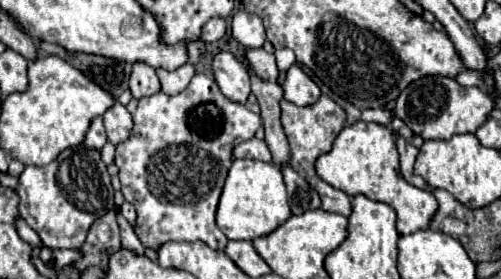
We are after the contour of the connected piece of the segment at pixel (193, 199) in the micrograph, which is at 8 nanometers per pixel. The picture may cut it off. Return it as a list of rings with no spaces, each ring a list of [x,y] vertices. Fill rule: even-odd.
[[[196,73],[194,79],[190,81],[190,85],[178,93],[178,95],[166,95],[162,91],[154,93],[152,97],[142,97],[136,111],[134,111],[134,127],[132,127],[132,133],[128,137],[128,141],[122,141],[120,145],[116,145],[116,165],[120,167],[120,183],[122,183],[122,193],[124,193],[124,199],[128,203],[132,203],[136,207],[136,213],[138,213],[138,219],[136,219],[136,235],[140,237],[140,241],[144,243],[144,247],[152,247],[152,249],[158,249],[162,243],[166,241],[204,241],[208,247],[212,249],[224,249],[226,243],[228,243],[228,237],[216,227],[216,221],[214,221],[214,209],[218,207],[218,199],[220,199],[220,193],[222,193],[222,187],[224,187],[224,181],[226,181],[226,175],[228,175],[228,169],[232,165],[232,149],[240,143],[240,141],[246,141],[246,139],[252,139],[254,133],[262,127],[262,117],[258,113],[252,113],[250,109],[246,109],[244,105],[240,103],[234,103],[234,101],[228,101],[216,81],[210,77],[210,75],[204,75],[204,73]]]

